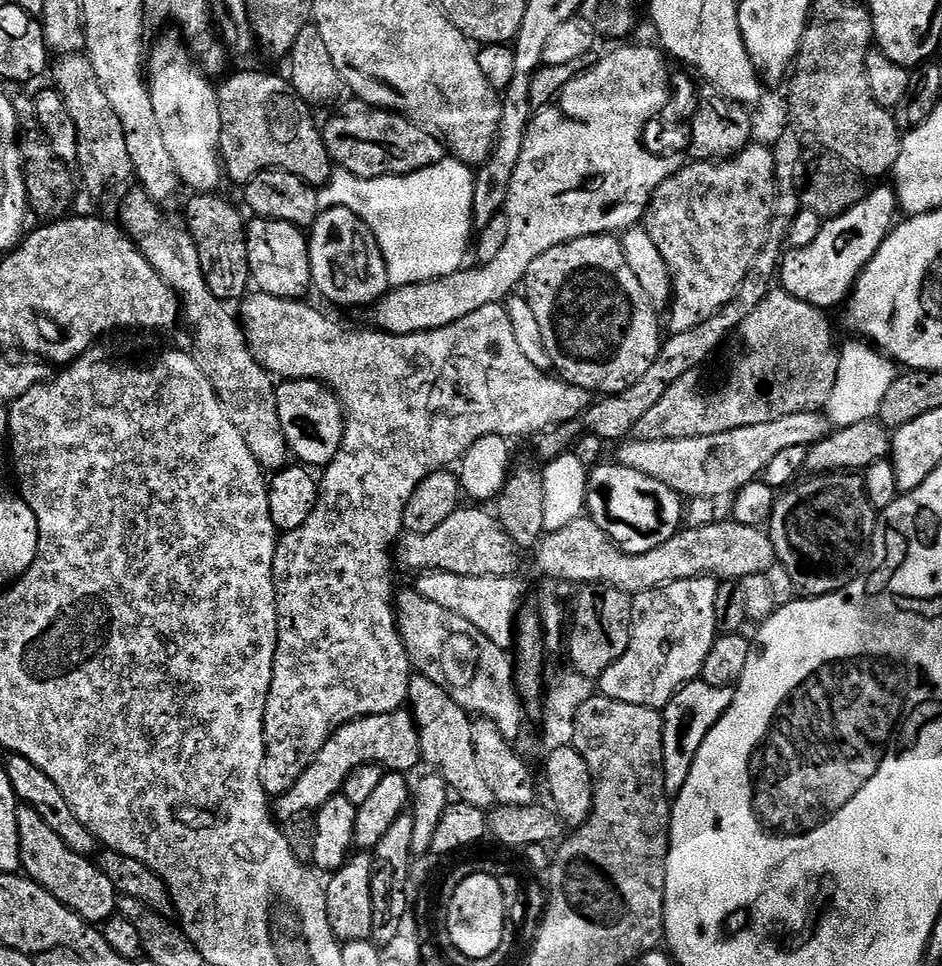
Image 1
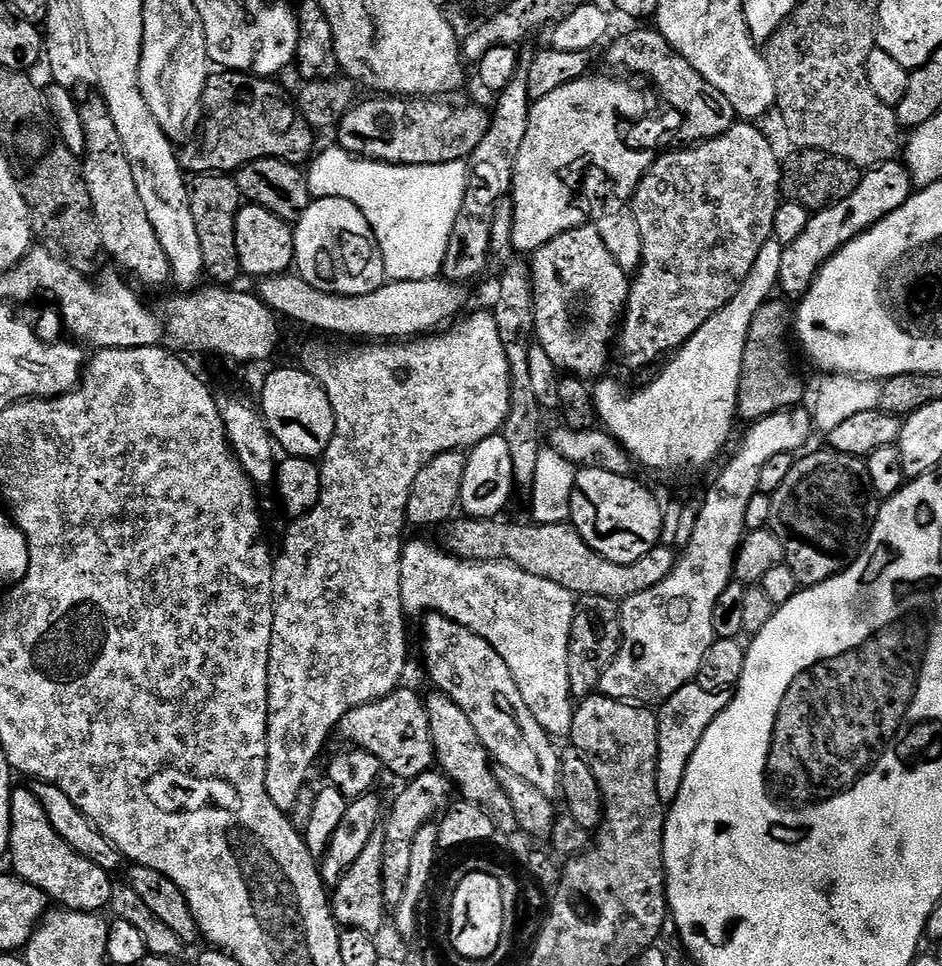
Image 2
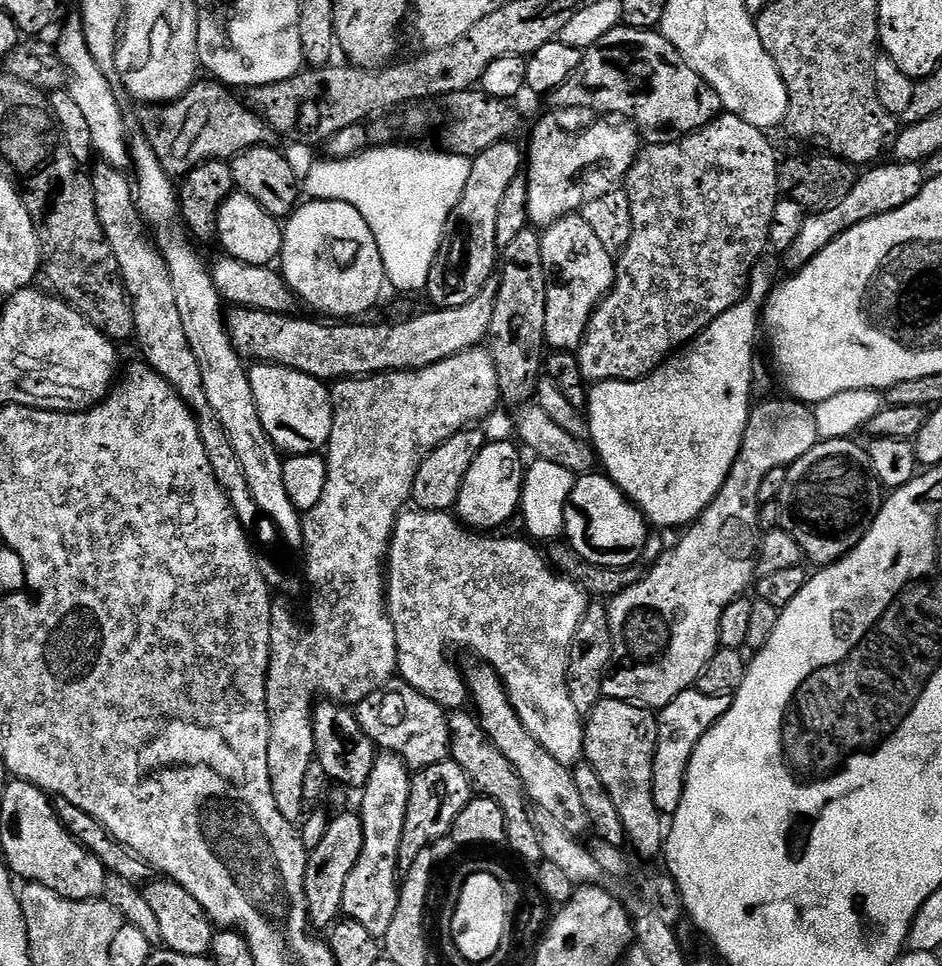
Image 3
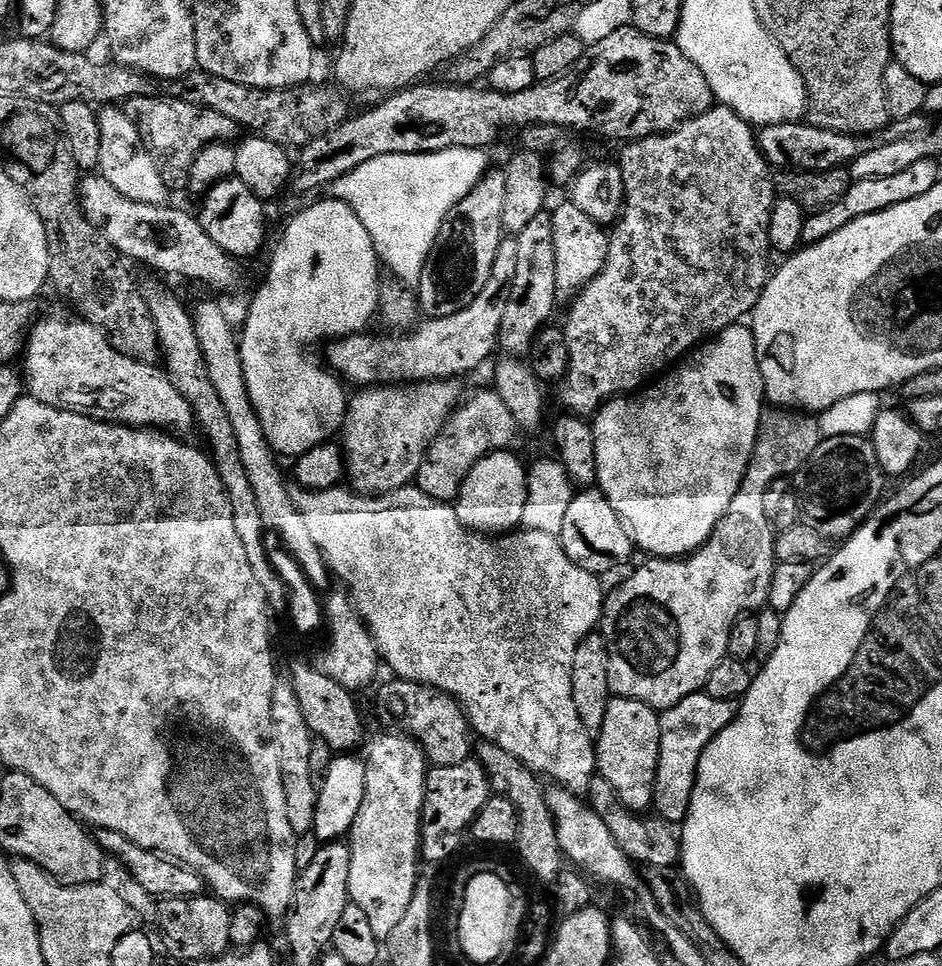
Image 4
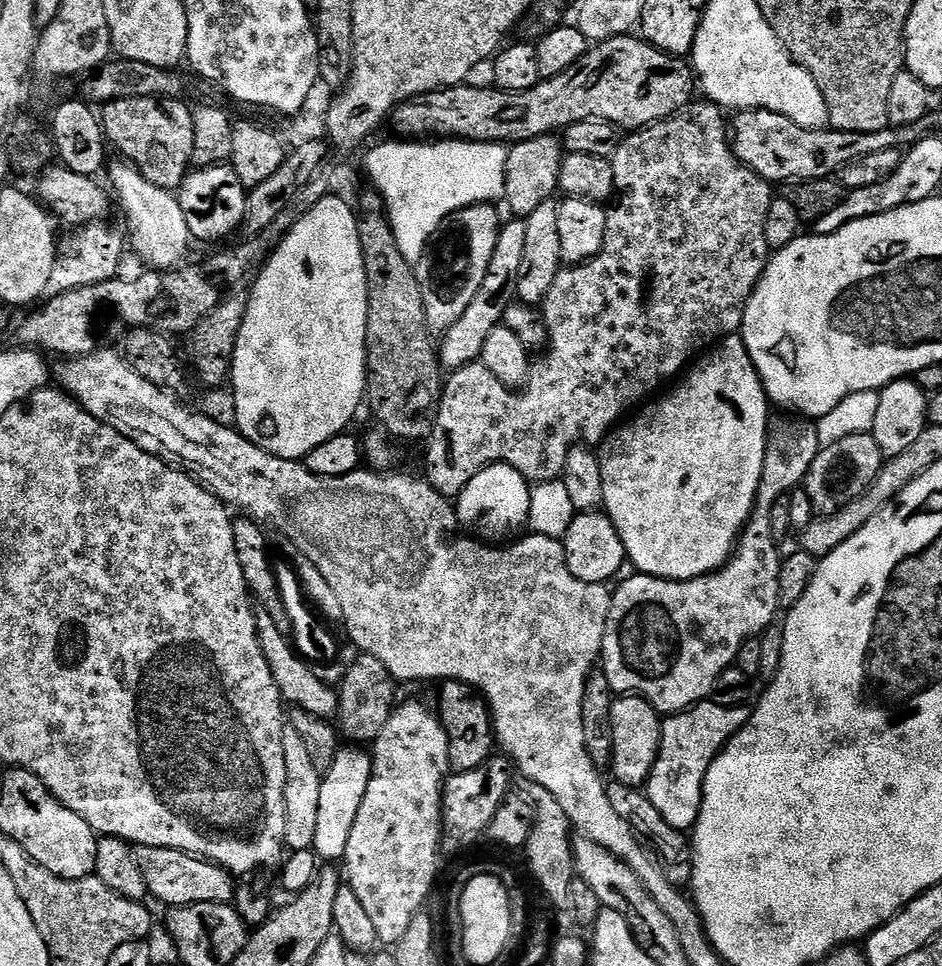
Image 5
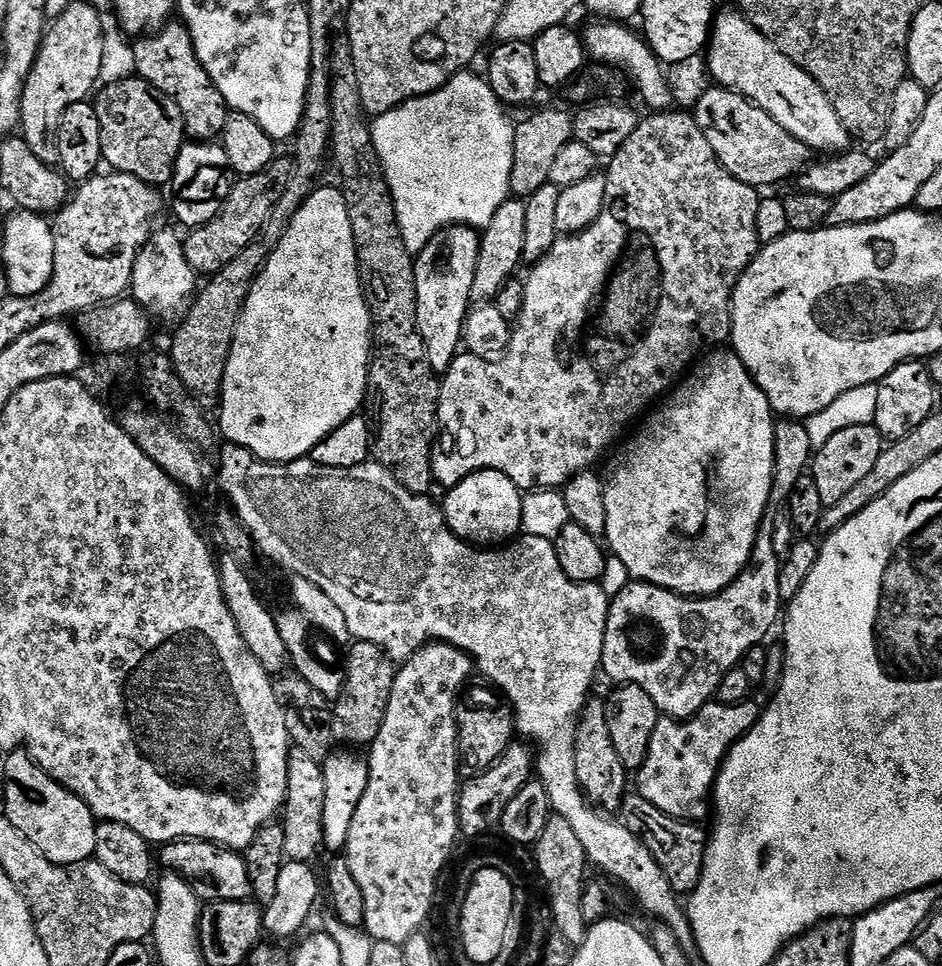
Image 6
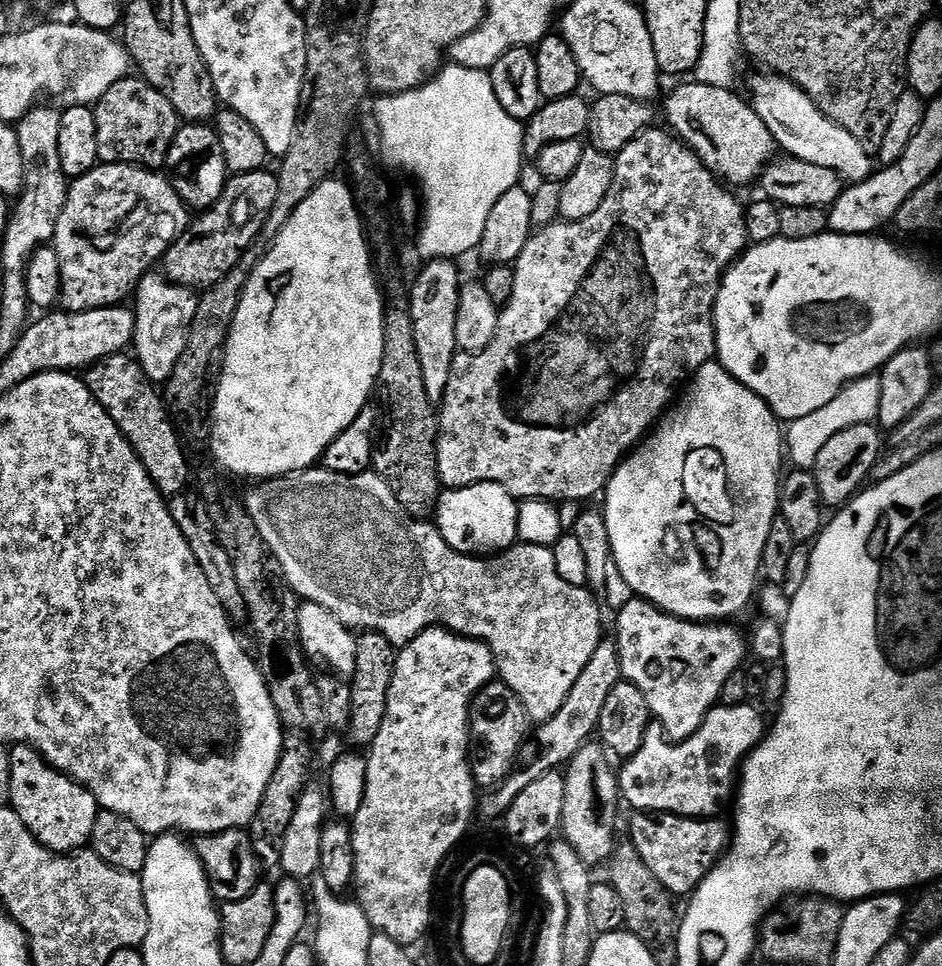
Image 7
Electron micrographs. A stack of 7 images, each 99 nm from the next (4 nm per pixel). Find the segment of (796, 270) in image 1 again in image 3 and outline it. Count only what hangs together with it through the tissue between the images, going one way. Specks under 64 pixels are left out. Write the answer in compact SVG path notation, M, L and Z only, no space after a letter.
M880 162L869 167L865 171L868 172L865 176L864 173L857 175L854 190L850 190L850 194L846 194L846 198L842 198L842 202L838 202L838 206L834 206L825 212L811 213L805 219L802 234L798 234L794 246L790 246L790 250L783 253L782 264L785 269L799 270L804 268L818 253L826 250L826 246L830 246L830 242L838 239L842 233L850 231L854 226L866 222L870 218L906 206L906 202L910 202L922 191L926 183L926 172L921 165L901 164L899 162L884 163Z

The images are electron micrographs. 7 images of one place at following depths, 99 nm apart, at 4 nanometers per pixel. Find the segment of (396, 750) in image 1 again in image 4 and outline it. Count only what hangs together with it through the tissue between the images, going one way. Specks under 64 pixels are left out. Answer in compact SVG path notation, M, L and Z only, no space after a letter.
M392 680L382 685L376 696L376 716L388 727L385 729L415 740L433 768L458 766L469 760L474 752L474 733L459 702L428 684Z

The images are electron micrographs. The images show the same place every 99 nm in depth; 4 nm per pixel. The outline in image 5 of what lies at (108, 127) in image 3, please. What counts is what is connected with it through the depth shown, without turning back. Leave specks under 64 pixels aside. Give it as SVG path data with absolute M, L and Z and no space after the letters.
M127 162L119 163L109 163L106 173L108 172L108 180L112 183L113 190L120 195L120 204L129 218L130 246L133 252L147 263L145 265L149 269L153 271L173 271L187 261L185 259L190 254L190 248L194 246L193 236L188 225L185 224L184 214L179 206L178 199L175 195L170 194L169 189L159 188L150 182L146 182L135 166Z

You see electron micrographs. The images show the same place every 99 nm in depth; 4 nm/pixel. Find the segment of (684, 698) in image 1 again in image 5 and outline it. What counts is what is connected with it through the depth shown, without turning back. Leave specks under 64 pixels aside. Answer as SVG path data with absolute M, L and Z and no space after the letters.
M709 698L692 705L691 708L685 708L682 712L669 715L663 721L660 730L660 751L656 755L652 772L648 775L646 795L650 798L650 802L654 802L654 810L658 810L658 814L662 814L662 818L666 818L666 822L670 822L674 830L687 833L695 829L696 819L700 816L700 802L706 774L724 745L748 723L749 719L750 712L745 705L718 706L715 699Z

